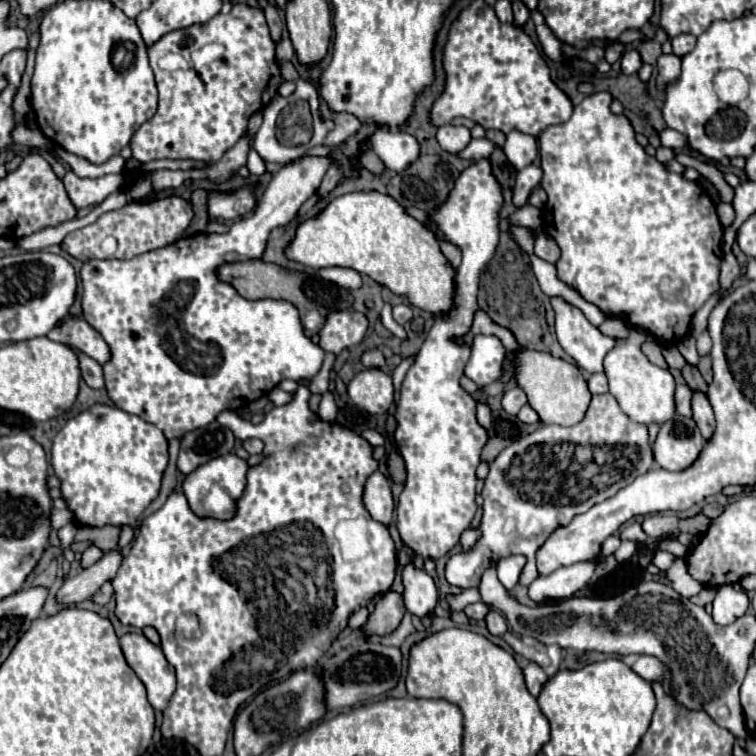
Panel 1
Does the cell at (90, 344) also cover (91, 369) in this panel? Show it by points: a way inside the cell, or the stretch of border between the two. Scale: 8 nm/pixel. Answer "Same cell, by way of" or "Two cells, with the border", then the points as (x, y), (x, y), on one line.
Two cells, with the border (77, 351), (83, 352), (86, 356), (90, 356), (90, 358), (93, 358), (102, 365)

